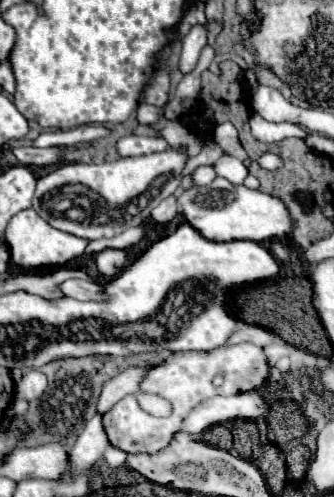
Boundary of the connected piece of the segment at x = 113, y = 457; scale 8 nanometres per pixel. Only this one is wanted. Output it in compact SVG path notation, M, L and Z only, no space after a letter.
M108 447L106 453L104 453L104 459L106 459L106 463L108 463L112 469L116 469L116 467L124 465L126 453L124 453L122 449L118 449L118 447Z

